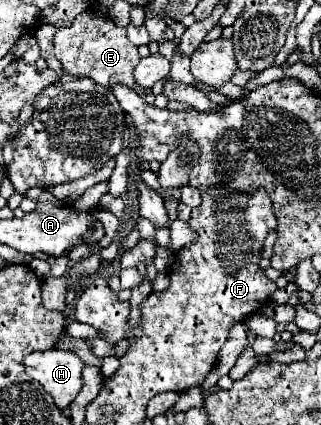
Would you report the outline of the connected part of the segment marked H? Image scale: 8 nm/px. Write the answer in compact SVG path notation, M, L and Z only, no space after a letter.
M62 349L36 351L24 357L24 365L26 373L54 397L58 409L66 409L84 385L84 363L78 359L76 353Z

